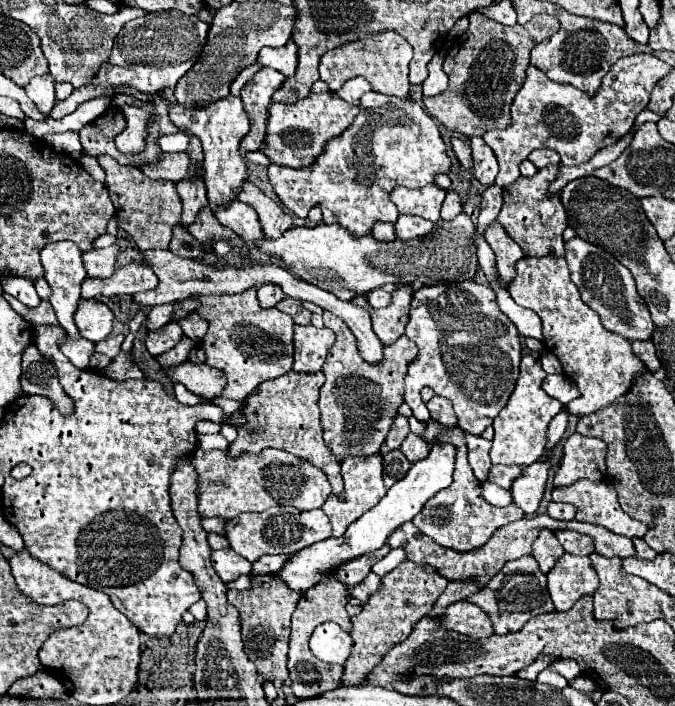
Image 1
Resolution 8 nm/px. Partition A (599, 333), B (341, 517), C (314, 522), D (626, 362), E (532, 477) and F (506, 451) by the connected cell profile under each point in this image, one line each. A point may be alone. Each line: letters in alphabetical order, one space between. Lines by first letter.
A D
B
C
E
F

